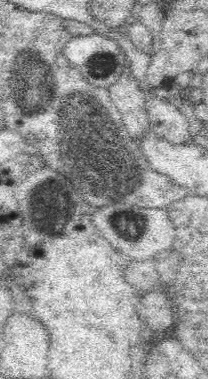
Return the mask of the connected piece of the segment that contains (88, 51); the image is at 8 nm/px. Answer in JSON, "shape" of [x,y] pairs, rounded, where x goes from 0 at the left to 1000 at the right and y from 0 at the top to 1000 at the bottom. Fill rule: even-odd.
{"shape":[[[466,84],[322,103],[322,116],[303,121],[303,148],[380,185],[380,195],[409,211],[428,211],[447,227],[495,227],[495,232],[524,232],[553,216],[553,206],[591,190],[587,169],[606,166],[596,158],[606,145],[563,108]],[[466,148],[514,148],[534,158],[534,179],[495,201],[457,201],[428,190],[428,174]]]}

